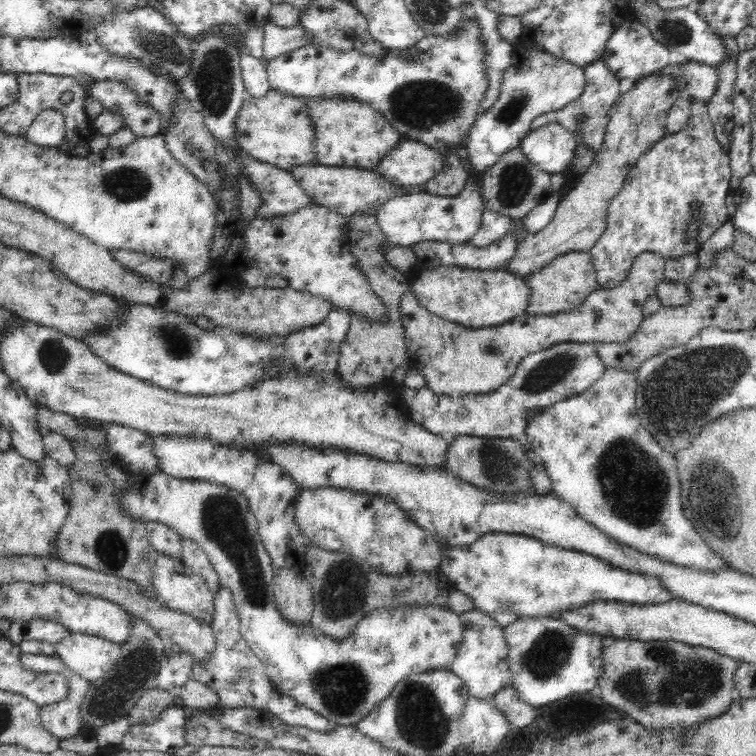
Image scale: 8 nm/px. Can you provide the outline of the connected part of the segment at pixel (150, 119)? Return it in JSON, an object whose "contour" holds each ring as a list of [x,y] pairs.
{"contour":[[[110,79],[94,81],[88,86],[86,92],[96,101],[102,103],[104,110],[120,114],[124,118],[124,128],[128,128],[137,138],[160,134],[162,128],[161,115],[150,103],[141,102],[138,93],[132,87],[128,87],[126,83]]]}

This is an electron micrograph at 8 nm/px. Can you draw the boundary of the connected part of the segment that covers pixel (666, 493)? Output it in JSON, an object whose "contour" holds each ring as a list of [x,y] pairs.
{"contour":[[[607,367],[604,371],[604,376],[594,382],[592,386],[589,386],[584,392],[574,395],[573,397],[564,399],[563,401],[556,402],[548,408],[542,408],[542,410],[536,410],[532,416],[528,416],[528,426],[526,426],[526,441],[524,442],[529,450],[540,456],[544,467],[546,467],[546,473],[552,483],[551,494],[564,500],[574,507],[574,510],[580,515],[586,522],[592,523],[597,529],[600,529],[604,534],[609,537],[615,538],[618,542],[628,545],[630,548],[635,548],[642,554],[648,556],[655,556],[662,562],[669,562],[676,566],[684,566],[686,568],[692,568],[694,570],[716,570],[728,567],[728,562],[724,562],[724,559],[716,554],[703,540],[700,533],[691,525],[691,522],[685,517],[683,504],[681,501],[680,479],[677,471],[677,462],[673,454],[664,450],[664,447],[660,446],[660,443],[652,437],[652,434],[648,430],[644,429],[640,424],[639,416],[637,415],[635,398],[636,398],[636,384],[637,373],[630,373],[622,367]]]}

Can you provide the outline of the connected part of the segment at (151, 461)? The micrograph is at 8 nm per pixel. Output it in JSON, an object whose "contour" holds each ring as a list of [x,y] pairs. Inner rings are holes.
{"contour":[[[110,423],[103,425],[109,449],[126,472],[152,473],[159,470],[149,436],[142,431]]]}

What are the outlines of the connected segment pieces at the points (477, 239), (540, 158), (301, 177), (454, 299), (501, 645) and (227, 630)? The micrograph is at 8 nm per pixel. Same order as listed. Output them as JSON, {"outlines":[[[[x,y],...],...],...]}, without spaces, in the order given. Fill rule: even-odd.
{"outlines":[[[[484,209],[481,216],[481,223],[476,234],[472,238],[471,244],[477,248],[490,246],[492,242],[504,238],[506,234],[515,234],[516,221],[510,217]]],[[[551,123],[530,131],[520,149],[530,163],[552,176],[563,173],[571,164],[577,146],[573,134],[560,124]]],[[[323,165],[296,166],[290,175],[304,189],[305,195],[316,205],[326,206],[342,217],[350,218],[353,214],[370,214],[376,216],[377,210],[397,196],[412,193],[412,190],[396,188],[385,178],[373,170],[356,169],[353,167],[332,167]]],[[[437,266],[432,270],[417,269],[410,276],[409,290],[432,314],[475,329],[503,325],[524,314],[530,294],[525,277],[513,272],[472,270],[456,266]]],[[[475,609],[460,614],[459,618],[464,627],[463,640],[450,669],[465,682],[470,697],[492,699],[498,690],[513,684],[513,674],[507,663],[509,649],[504,629],[497,624],[496,619]]],[[[222,584],[220,586],[218,593],[214,595],[214,622],[211,624],[216,650],[208,662],[193,664],[194,679],[208,685],[208,688],[218,695],[217,707],[219,709],[244,707],[266,709],[288,725],[300,726],[312,731],[320,731],[320,733],[336,730],[336,723],[327,720],[306,706],[300,706],[292,697],[276,691],[276,687],[266,674],[264,663],[260,662],[252,653],[250,646],[240,632],[240,618],[236,611],[236,605],[234,605],[232,592],[222,587]]]]}

